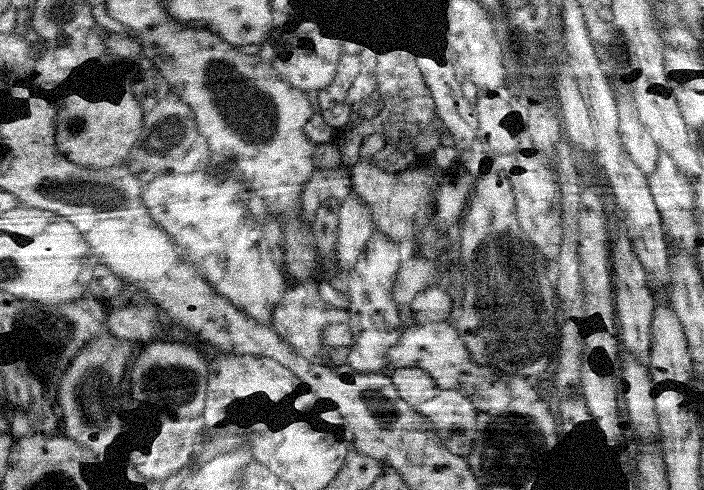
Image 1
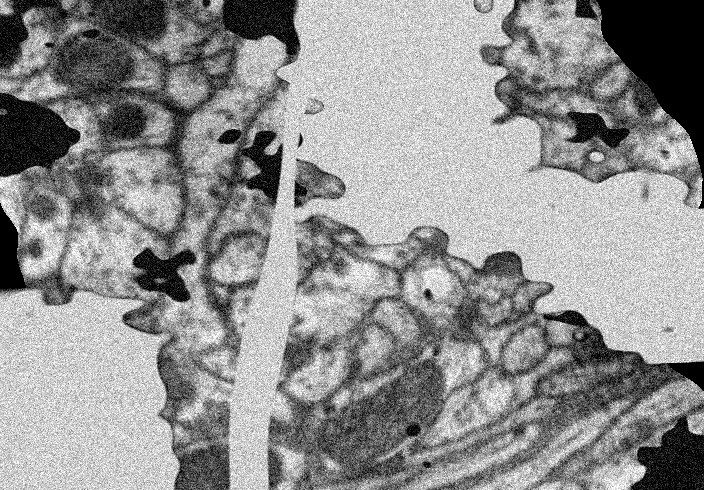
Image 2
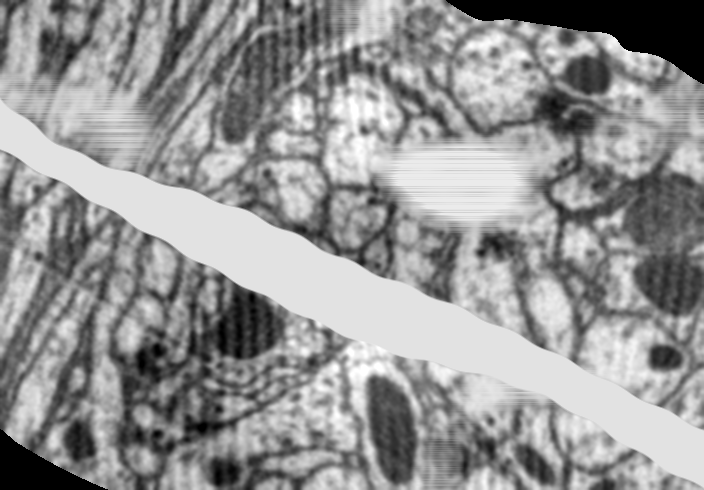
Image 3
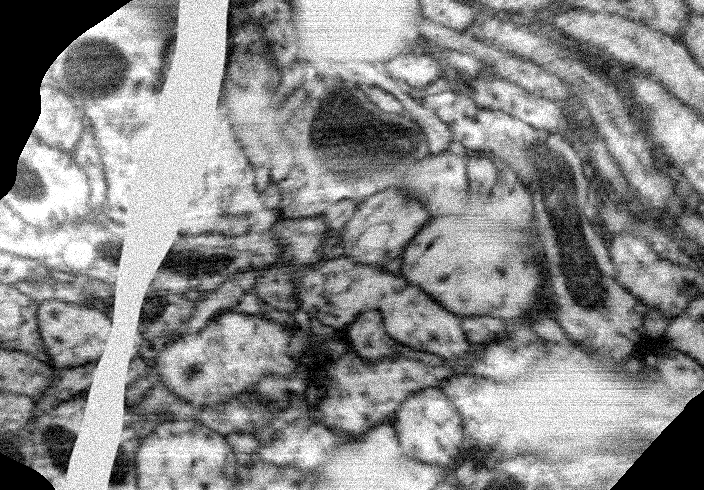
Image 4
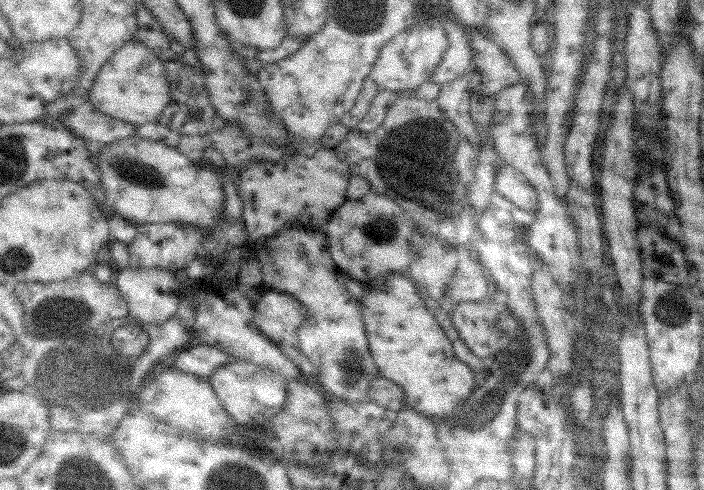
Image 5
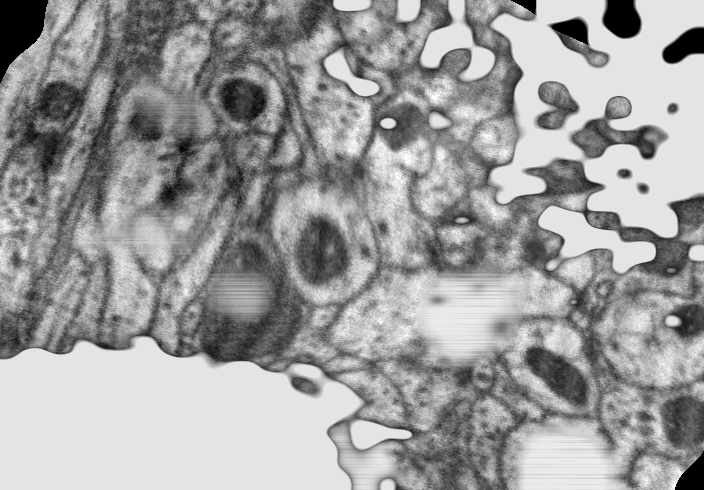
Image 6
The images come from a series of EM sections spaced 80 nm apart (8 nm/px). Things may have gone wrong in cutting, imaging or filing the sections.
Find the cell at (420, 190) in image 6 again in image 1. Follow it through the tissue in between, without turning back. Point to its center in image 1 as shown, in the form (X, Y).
(302, 314)

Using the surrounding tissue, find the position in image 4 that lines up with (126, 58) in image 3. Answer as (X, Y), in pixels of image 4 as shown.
(591, 5)

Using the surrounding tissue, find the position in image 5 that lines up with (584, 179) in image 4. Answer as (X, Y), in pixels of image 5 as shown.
(542, 377)

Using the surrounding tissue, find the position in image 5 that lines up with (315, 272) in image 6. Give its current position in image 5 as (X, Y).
(384, 218)

